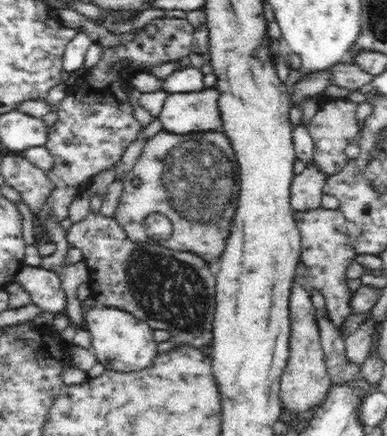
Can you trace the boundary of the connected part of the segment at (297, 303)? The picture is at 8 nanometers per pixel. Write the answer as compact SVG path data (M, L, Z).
M294 283L289 303L290 339L289 357L280 379L281 407L293 418L297 414L317 406L328 394L332 385L326 368L325 354L321 345L320 328L316 320L316 308L311 304L310 294Z

